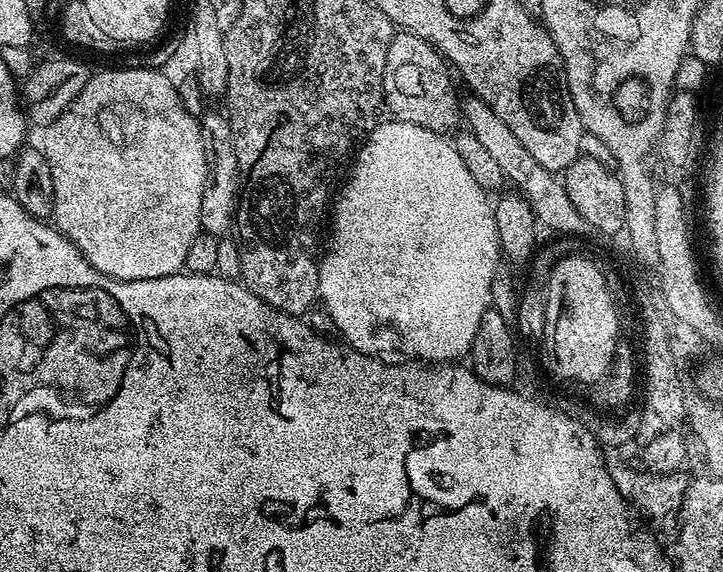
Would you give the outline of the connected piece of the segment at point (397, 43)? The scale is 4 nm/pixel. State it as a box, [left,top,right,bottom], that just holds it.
[384,30,462,134]

